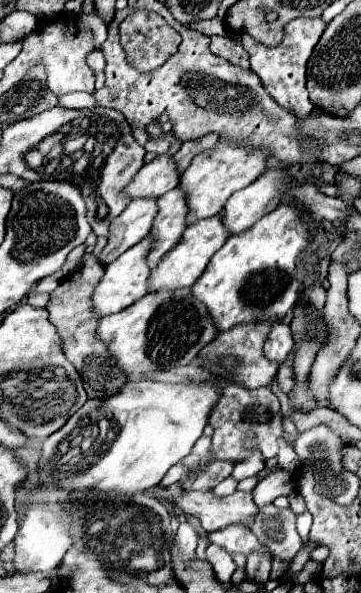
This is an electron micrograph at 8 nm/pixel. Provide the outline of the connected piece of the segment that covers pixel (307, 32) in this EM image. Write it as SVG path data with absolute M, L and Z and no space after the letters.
M306 17L292 19L290 23L284 25L284 37L282 37L278 47L266 47L266 45L258 43L256 39L252 39L250 35L242 35L242 45L250 55L250 69L262 79L264 89L282 107L290 109L300 119L308 117L314 109L314 105L308 99L308 91L306 91L306 63L308 63L312 49L318 43L318 39L326 27L328 27L328 23L322 21L320 17L316 17L316 19L306 19Z

